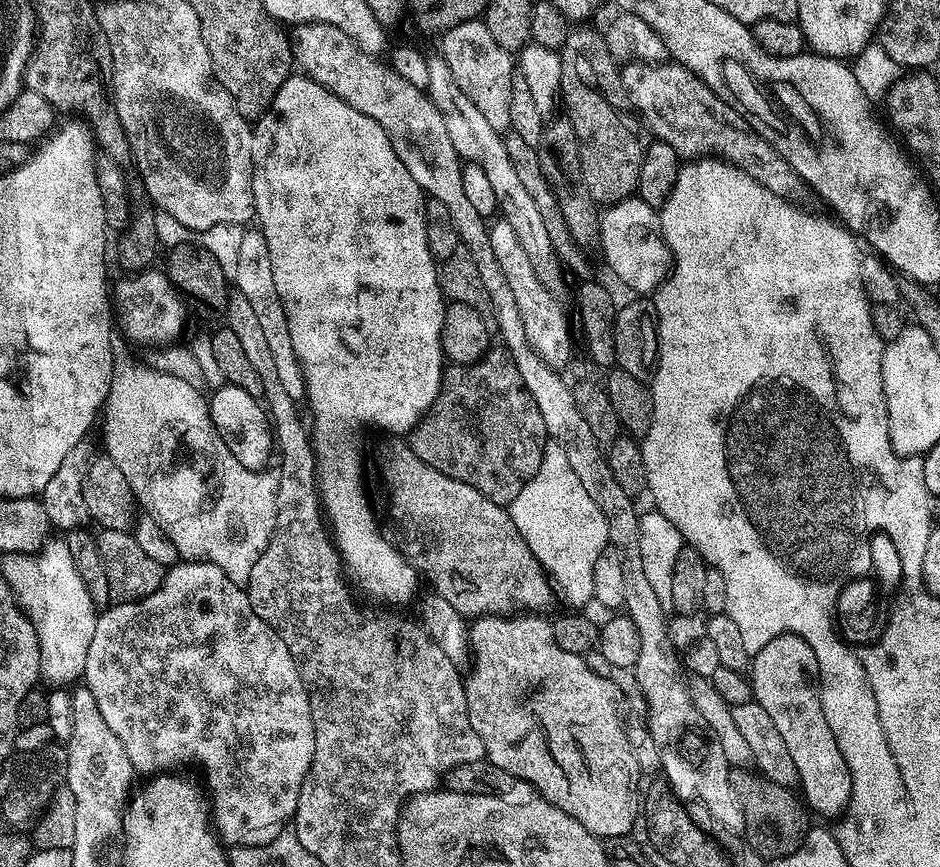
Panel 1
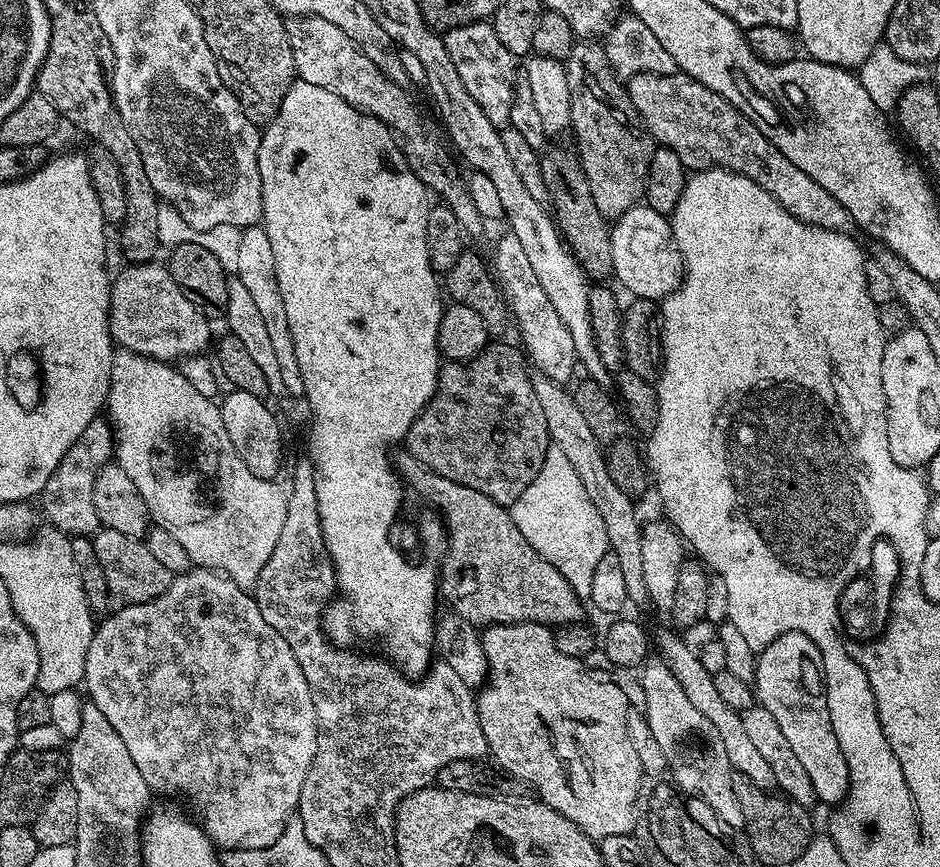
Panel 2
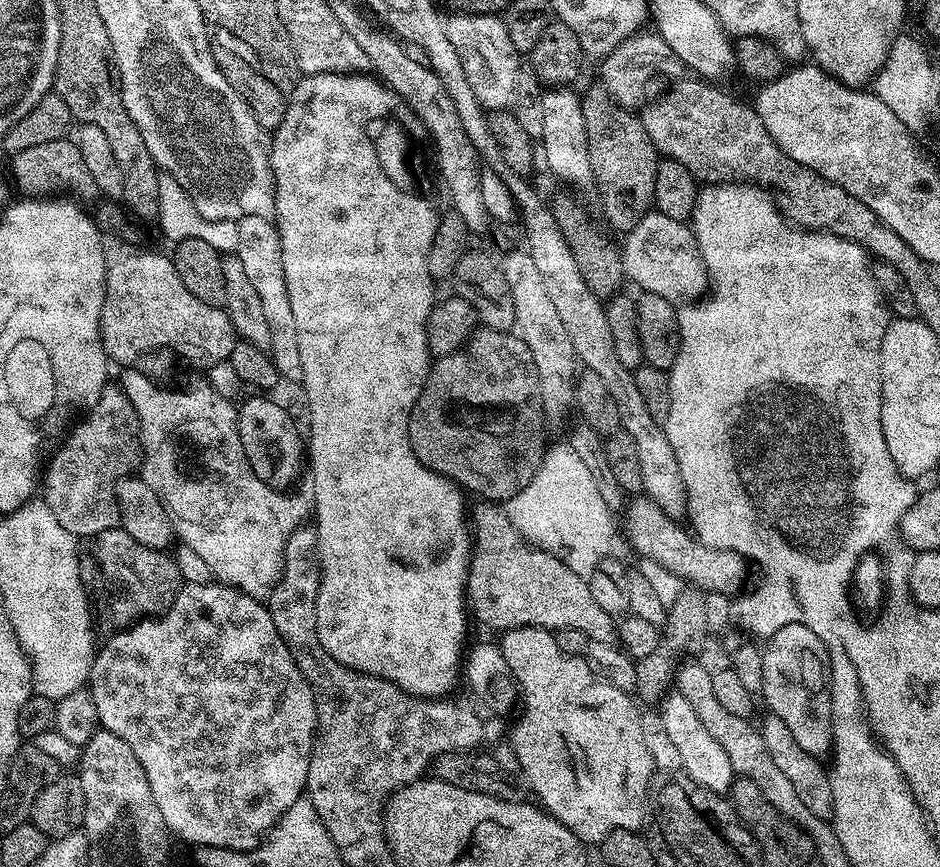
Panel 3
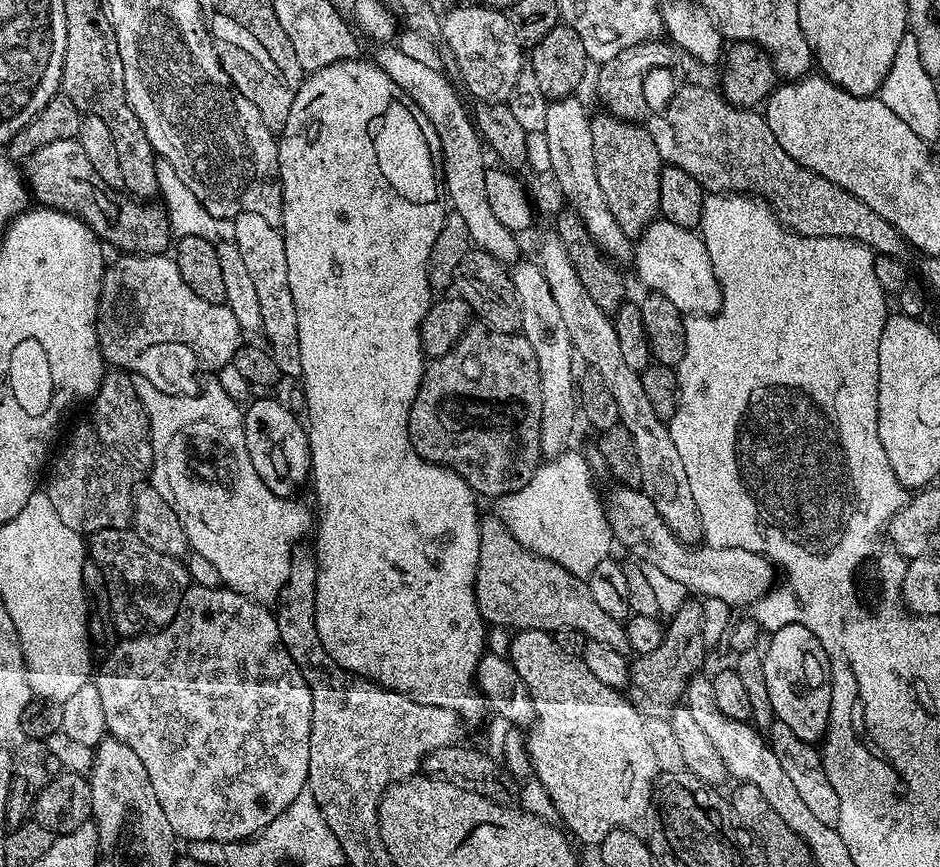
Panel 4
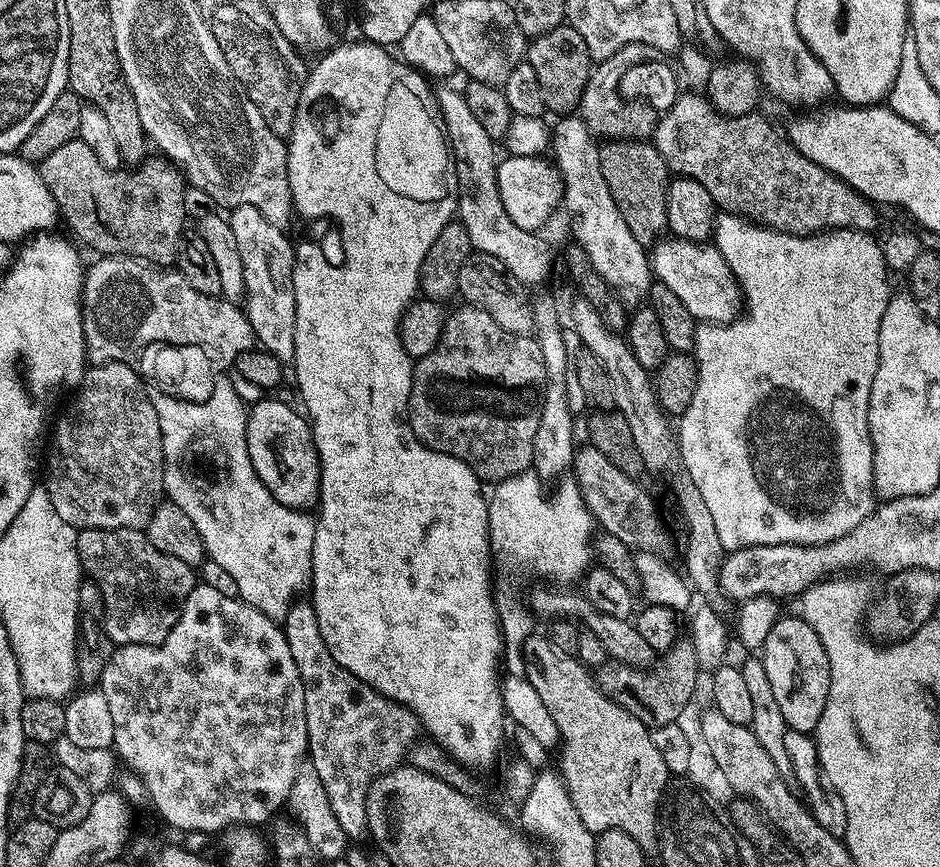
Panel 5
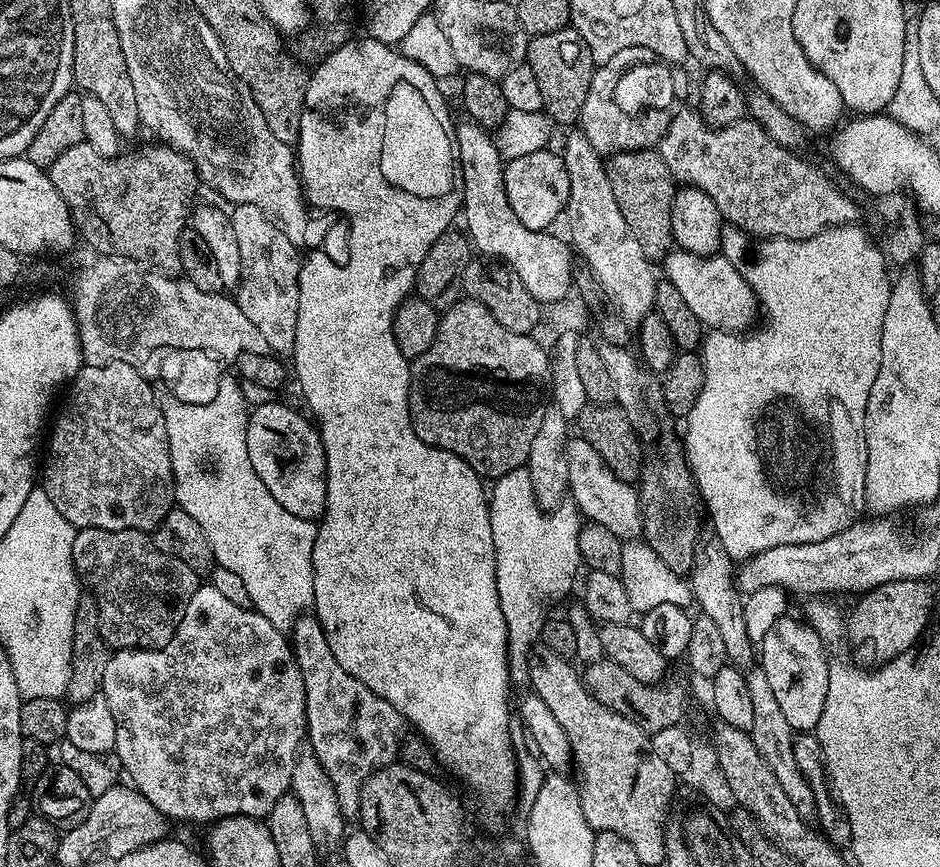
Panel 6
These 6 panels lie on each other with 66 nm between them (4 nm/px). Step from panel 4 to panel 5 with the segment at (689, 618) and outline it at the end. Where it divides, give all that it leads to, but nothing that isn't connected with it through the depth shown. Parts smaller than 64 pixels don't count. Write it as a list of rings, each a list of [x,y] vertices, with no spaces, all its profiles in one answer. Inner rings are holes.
[[[680,638],[669,652],[663,653],[651,666],[633,666],[616,662],[599,669],[598,683],[600,689],[614,703],[634,714],[634,718],[647,724],[649,729],[653,729],[677,723],[681,719],[679,716],[683,714],[684,707],[691,702],[692,695],[696,692],[696,679],[700,675],[700,663],[694,654],[691,639]]]

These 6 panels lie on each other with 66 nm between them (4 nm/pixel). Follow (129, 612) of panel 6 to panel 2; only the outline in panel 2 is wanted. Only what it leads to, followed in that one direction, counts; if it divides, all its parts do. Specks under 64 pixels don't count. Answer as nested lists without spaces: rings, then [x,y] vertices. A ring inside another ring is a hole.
[[[101,527],[91,537],[91,542],[94,546],[94,554],[98,554],[98,562],[102,562],[106,589],[108,588],[110,595],[120,599],[121,605],[150,602],[171,586],[174,573],[166,570],[162,562],[154,559],[154,554],[150,554],[148,545],[143,539],[118,534],[118,530]]]

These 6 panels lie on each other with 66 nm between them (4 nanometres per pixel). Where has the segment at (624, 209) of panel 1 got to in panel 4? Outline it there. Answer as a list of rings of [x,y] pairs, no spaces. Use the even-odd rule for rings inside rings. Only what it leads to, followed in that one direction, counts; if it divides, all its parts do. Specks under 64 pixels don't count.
[[[657,218],[652,221],[647,230],[635,241],[634,265],[636,276],[645,284],[645,289],[662,294],[678,306],[678,310],[685,314],[715,314],[720,310],[722,294],[720,293],[720,280],[712,269],[712,256],[706,250],[704,238],[699,231],[674,226],[674,222]]]

